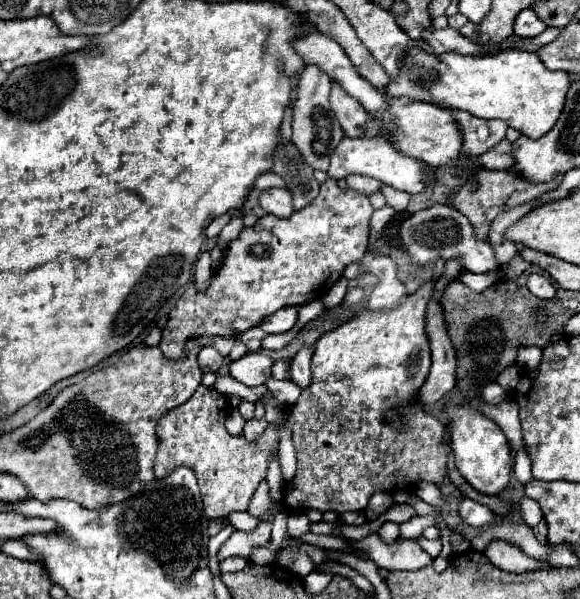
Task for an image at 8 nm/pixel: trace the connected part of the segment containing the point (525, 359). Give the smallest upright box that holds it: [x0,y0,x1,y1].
[518,347,542,369]

